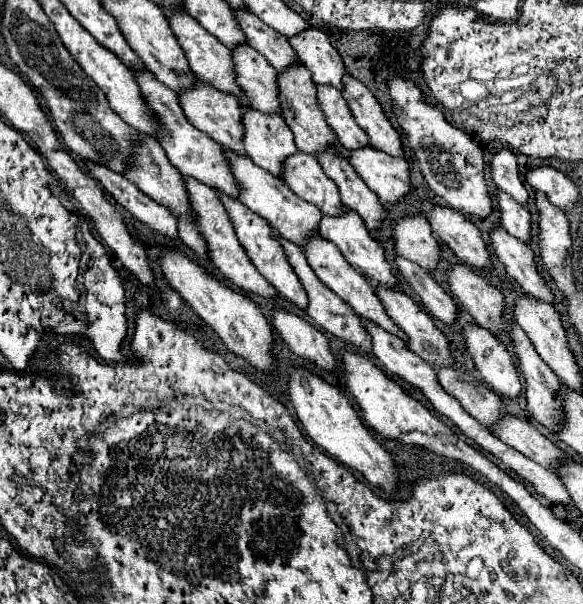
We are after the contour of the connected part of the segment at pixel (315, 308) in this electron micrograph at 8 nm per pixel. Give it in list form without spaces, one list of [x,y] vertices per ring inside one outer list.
[[[272,228],[272,236],[274,236],[274,238],[280,242],[280,246],[284,248],[290,266],[294,268],[296,276],[300,278],[300,282],[302,282],[302,286],[304,286],[304,290],[306,290],[306,294],[308,294],[308,310],[306,310],[306,312],[308,312],[310,318],[316,322],[316,326],[320,326],[320,328],[324,328],[326,332],[330,332],[330,334],[342,338],[342,340],[348,342],[348,344],[358,346],[358,348],[364,350],[364,352],[370,352],[370,336],[368,336],[368,332],[362,328],[358,316],[354,314],[354,310],[352,310],[346,302],[342,302],[342,298],[338,298],[328,286],[324,286],[324,284],[318,280],[318,276],[314,274],[314,270],[312,270],[310,264],[306,262],[306,258],[304,258],[304,254],[302,254],[300,246],[294,246],[294,244],[288,242],[286,238],[282,238],[282,236],[278,234],[278,230],[274,230],[274,228]]]

